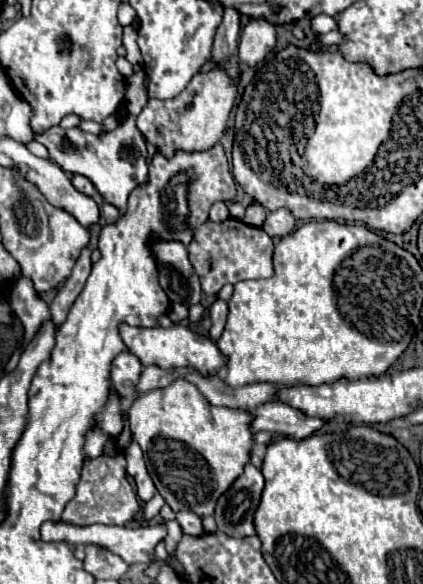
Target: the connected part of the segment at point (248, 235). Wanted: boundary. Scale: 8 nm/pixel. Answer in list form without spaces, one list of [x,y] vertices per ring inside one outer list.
[[[228,218],[226,222],[206,220],[202,226],[196,226],[194,238],[188,246],[190,262],[206,294],[218,294],[220,288],[228,282],[236,284],[248,278],[270,278],[274,274],[272,252],[274,252],[272,238],[262,228],[248,226],[234,218]]]

